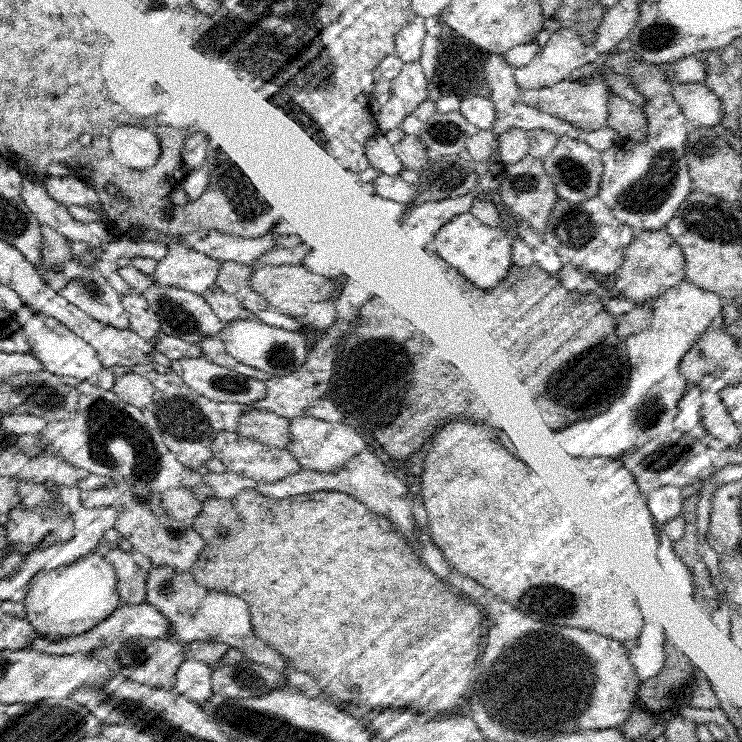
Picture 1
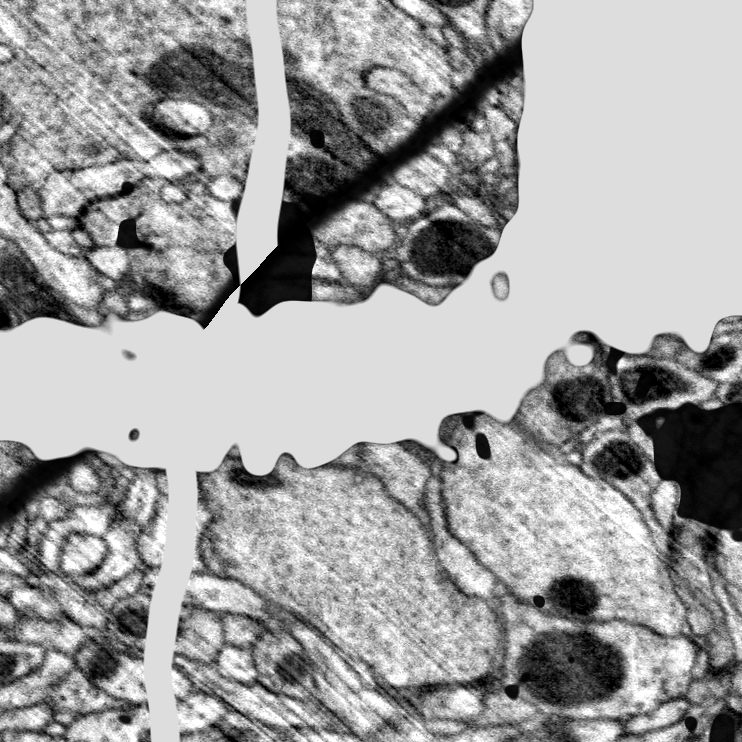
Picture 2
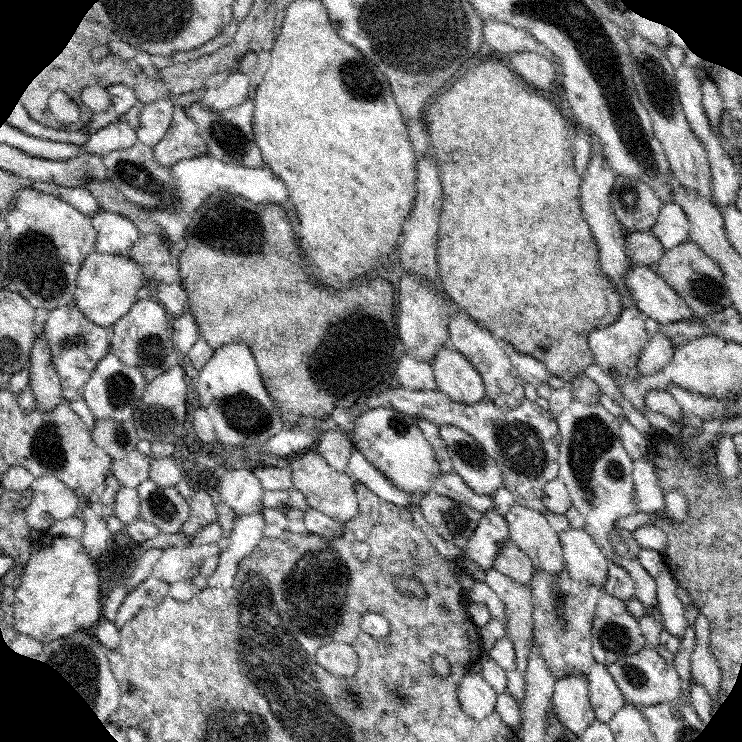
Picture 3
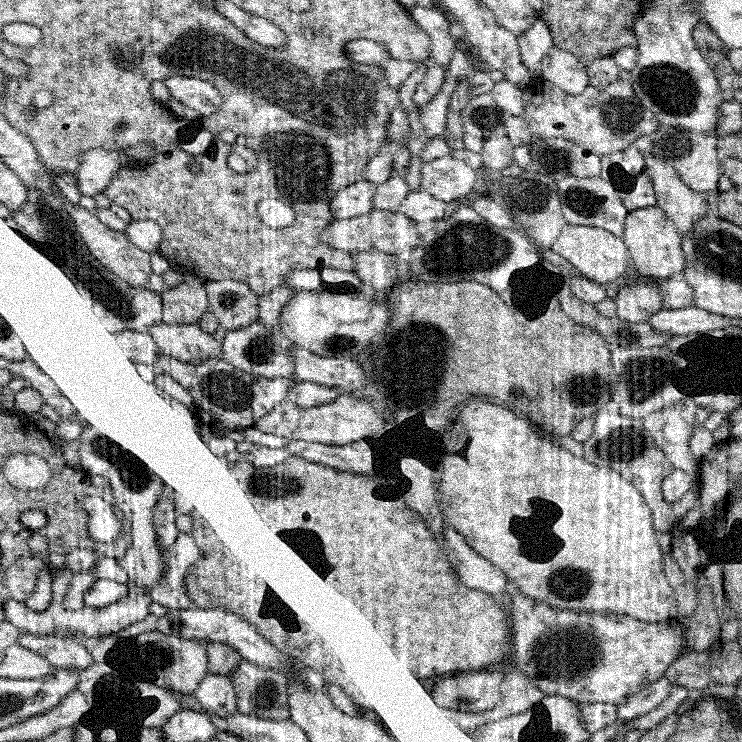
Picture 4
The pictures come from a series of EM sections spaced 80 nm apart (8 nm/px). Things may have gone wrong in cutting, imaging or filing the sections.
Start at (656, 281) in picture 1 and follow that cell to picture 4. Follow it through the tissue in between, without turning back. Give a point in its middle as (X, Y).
(656, 249)

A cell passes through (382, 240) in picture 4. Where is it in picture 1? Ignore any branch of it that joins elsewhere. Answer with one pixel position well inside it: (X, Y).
(287, 289)

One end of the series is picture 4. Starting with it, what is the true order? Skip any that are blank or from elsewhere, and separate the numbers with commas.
4, 2, 3, 1

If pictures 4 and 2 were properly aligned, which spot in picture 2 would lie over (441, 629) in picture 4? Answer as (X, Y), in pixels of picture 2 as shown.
(431, 639)

